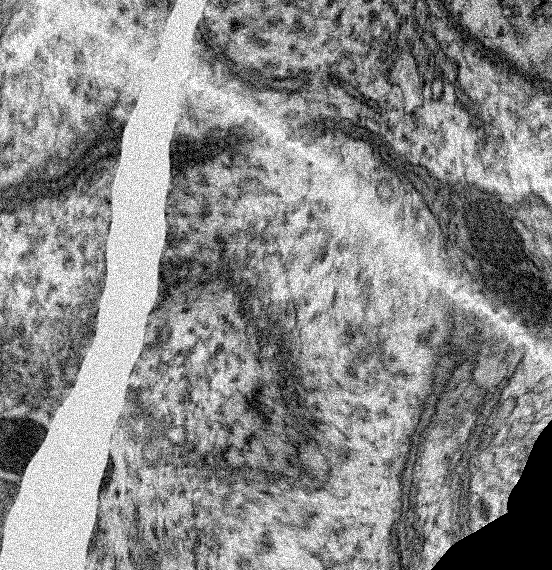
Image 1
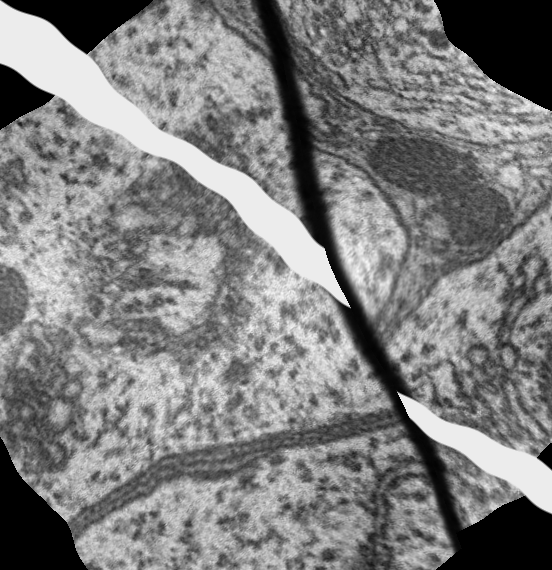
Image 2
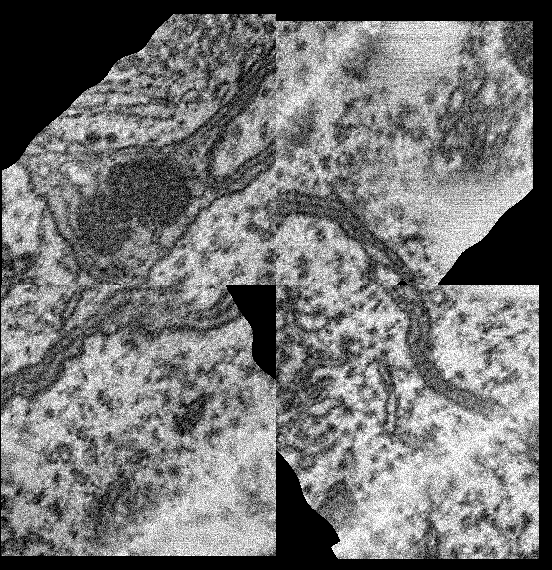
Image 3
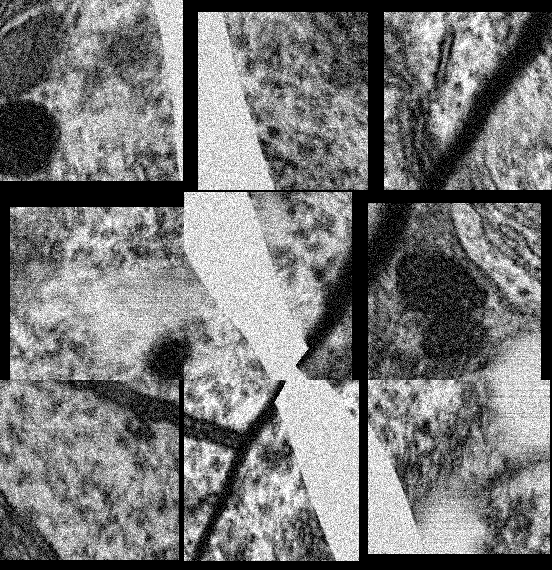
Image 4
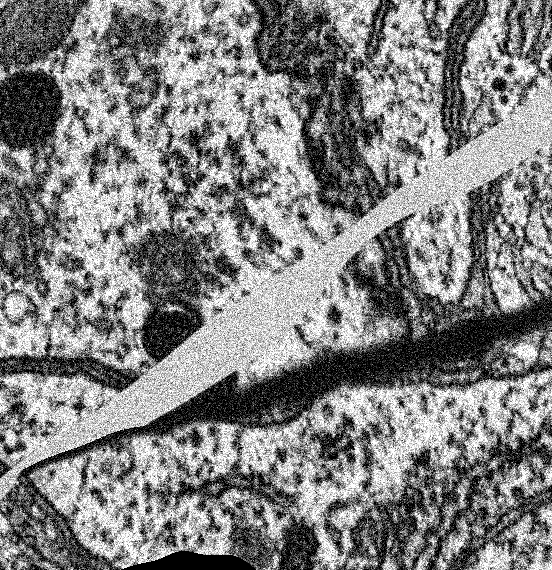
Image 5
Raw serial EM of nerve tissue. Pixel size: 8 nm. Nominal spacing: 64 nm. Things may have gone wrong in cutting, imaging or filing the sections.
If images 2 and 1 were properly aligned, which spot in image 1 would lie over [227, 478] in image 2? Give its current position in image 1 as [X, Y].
[97, 133]

